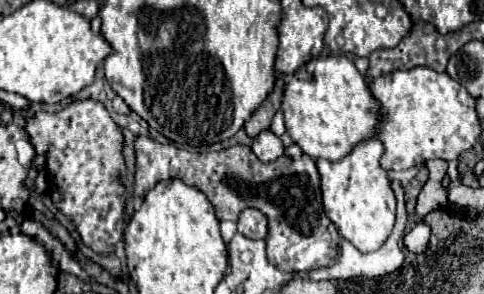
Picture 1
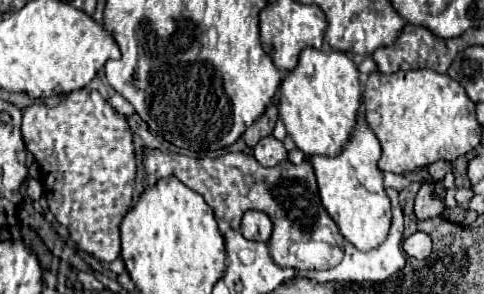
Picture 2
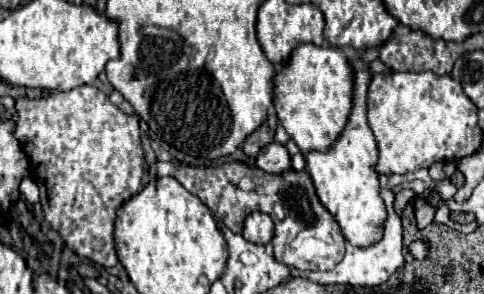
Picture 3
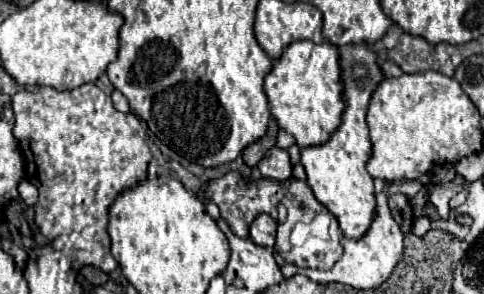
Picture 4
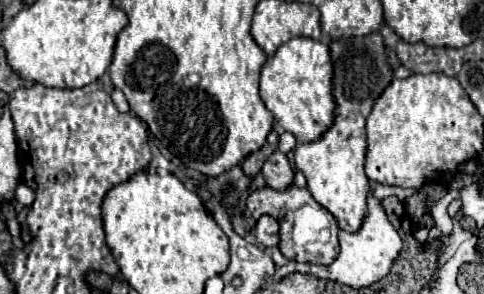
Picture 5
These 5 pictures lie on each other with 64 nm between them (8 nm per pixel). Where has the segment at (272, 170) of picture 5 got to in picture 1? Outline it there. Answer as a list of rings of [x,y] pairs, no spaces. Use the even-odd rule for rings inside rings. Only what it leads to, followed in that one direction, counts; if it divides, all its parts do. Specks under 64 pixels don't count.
[[[264,130],[252,140],[252,152],[262,162],[274,162],[278,156],[284,154],[284,146],[276,134],[272,134],[270,130]]]

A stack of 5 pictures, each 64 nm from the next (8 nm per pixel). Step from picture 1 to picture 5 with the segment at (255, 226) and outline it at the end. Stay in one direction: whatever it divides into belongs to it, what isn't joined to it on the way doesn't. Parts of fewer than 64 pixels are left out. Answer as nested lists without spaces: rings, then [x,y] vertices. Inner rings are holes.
[[[262,216],[256,222],[256,240],[262,246],[276,246],[278,244],[278,222],[272,216]]]

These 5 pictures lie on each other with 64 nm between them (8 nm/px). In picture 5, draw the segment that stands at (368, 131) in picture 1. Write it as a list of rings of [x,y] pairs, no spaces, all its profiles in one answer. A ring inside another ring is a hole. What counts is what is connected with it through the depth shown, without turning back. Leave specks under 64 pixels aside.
[[[292,38],[278,48],[262,68],[260,96],[274,120],[296,136],[298,142],[318,140],[334,122],[334,94],[332,94],[332,58],[330,46],[312,38]]]

